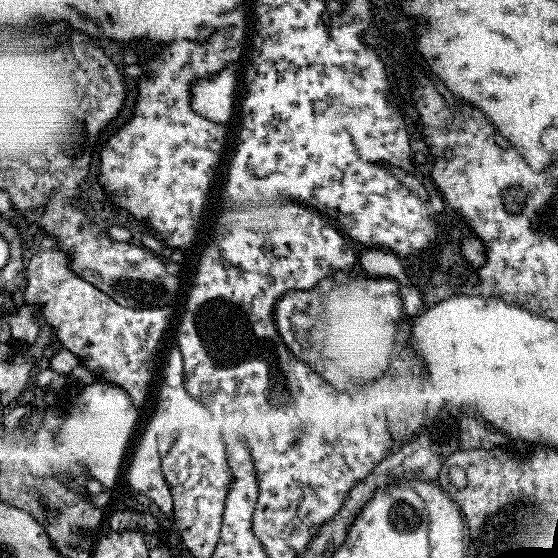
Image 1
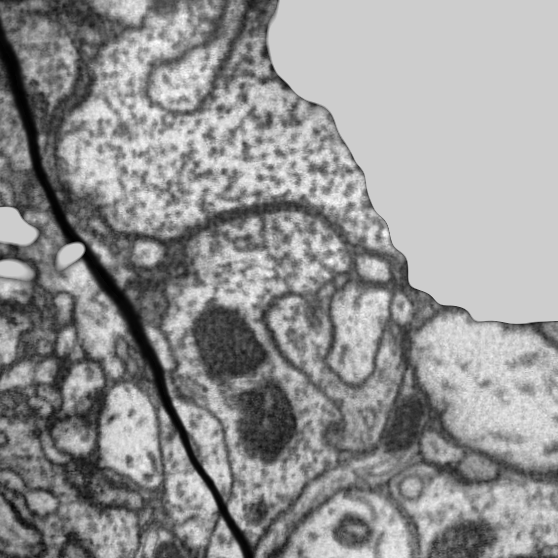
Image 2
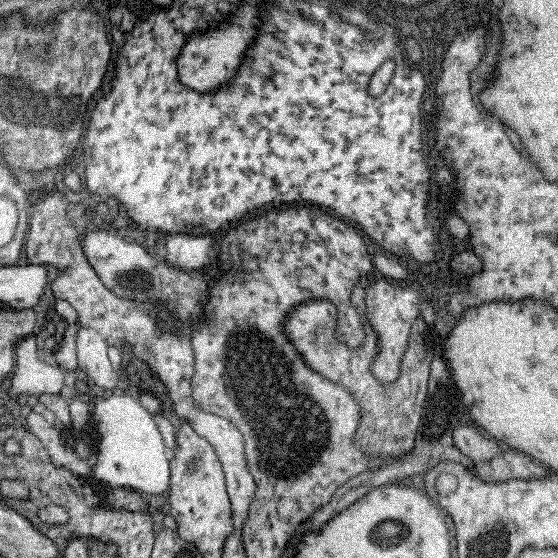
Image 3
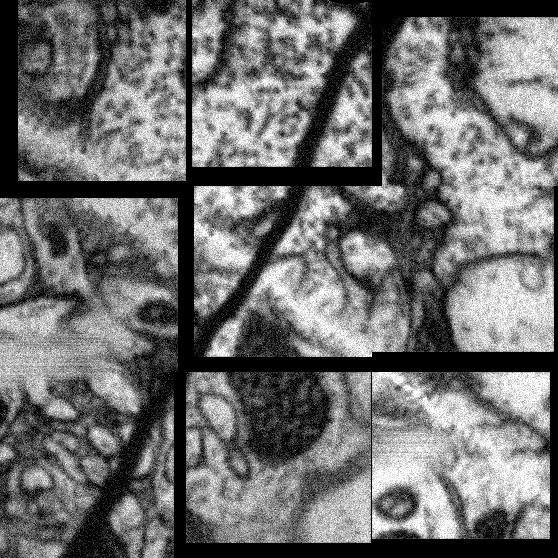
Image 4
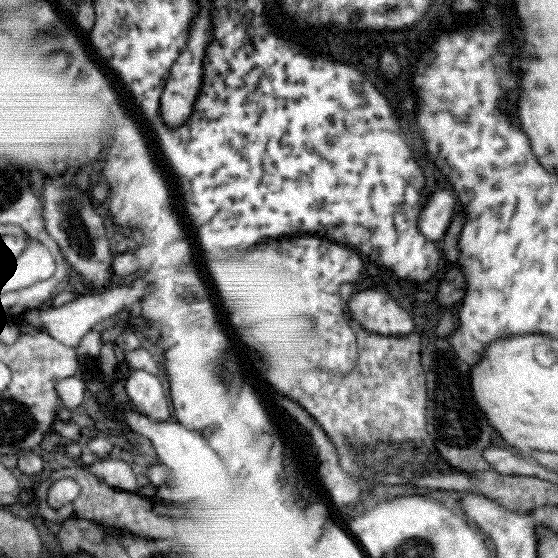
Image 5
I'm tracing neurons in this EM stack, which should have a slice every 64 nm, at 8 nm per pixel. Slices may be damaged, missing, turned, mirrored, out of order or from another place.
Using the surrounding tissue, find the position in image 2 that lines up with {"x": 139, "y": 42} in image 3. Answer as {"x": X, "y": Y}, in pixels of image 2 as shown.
{"x": 103, "y": 50}

